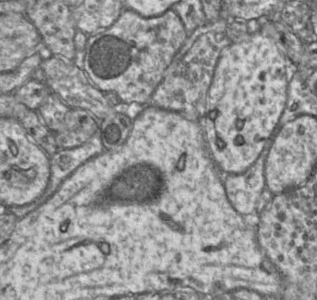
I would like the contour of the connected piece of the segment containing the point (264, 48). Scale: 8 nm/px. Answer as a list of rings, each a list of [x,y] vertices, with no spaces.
[[[260,30],[248,33],[246,37],[238,41],[232,42],[222,51],[215,66],[213,78],[207,92],[205,113],[198,119],[210,156],[221,174],[241,174],[245,172],[248,168],[250,168],[252,164],[256,161],[261,151],[263,150],[267,139],[270,137],[274,128],[276,127],[279,118],[285,108],[287,86],[289,80],[296,73],[296,71],[297,63],[292,62],[287,57],[287,55],[278,47],[275,41],[268,35],[261,33]]]

